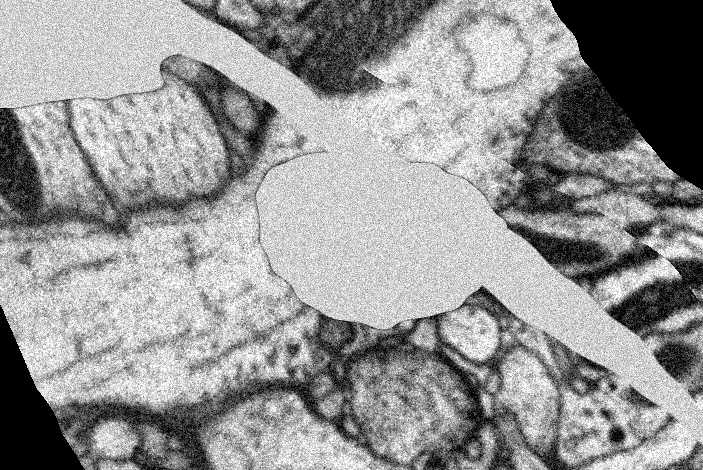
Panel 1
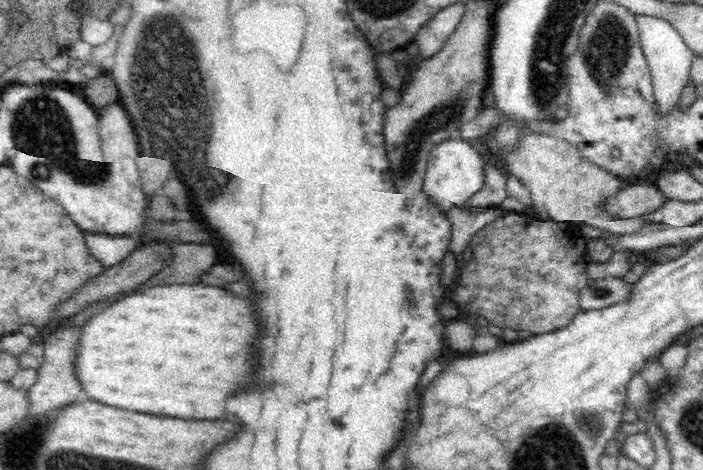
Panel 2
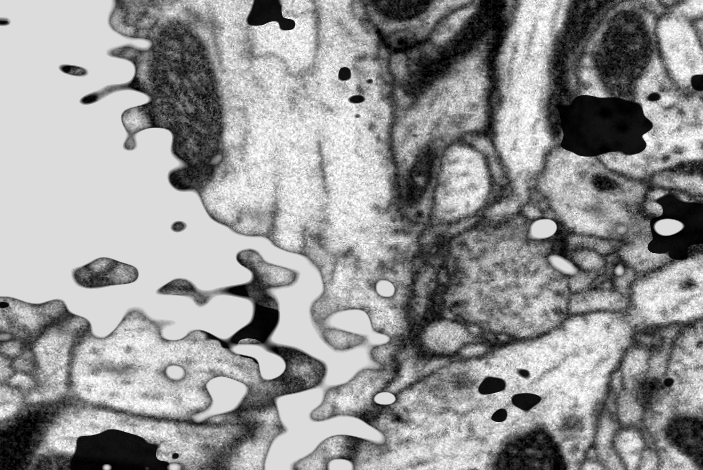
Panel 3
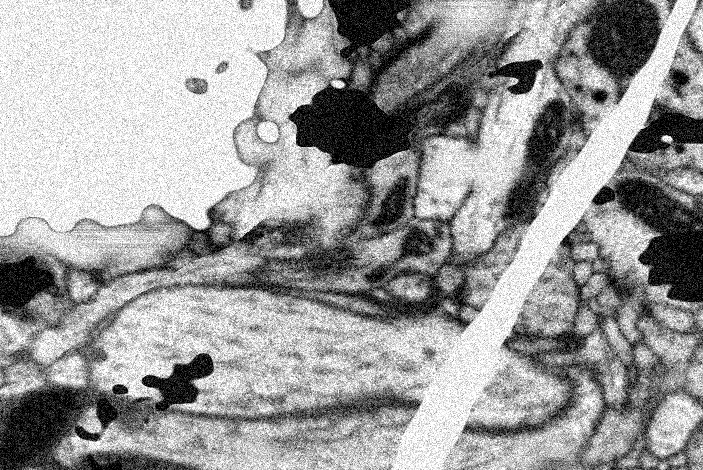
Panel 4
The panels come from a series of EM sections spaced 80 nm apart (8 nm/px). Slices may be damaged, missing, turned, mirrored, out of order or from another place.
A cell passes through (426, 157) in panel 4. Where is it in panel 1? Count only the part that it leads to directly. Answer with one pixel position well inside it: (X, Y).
(470, 331)

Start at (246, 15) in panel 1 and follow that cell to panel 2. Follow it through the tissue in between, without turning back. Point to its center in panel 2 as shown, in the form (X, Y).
(111, 252)

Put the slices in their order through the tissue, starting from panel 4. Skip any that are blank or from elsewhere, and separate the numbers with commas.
4, 3, 2, 1

